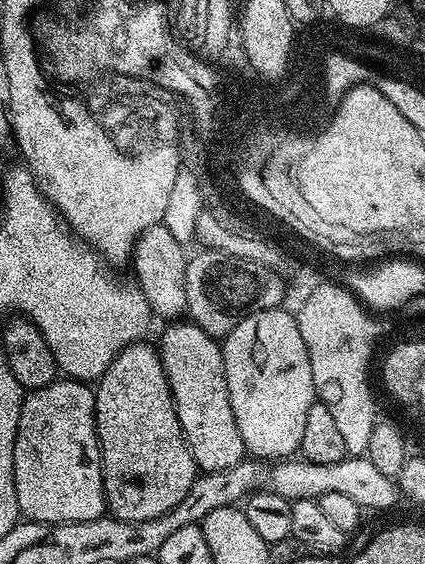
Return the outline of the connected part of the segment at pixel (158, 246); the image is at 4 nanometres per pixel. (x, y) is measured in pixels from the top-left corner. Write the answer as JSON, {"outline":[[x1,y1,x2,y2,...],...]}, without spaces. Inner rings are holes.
{"outline":[[161,222,142,230,132,248,130,265,136,271,135,283,142,290,153,317,161,316,164,322,172,322,183,317,188,311,186,306,186,266,188,256,185,245,170,234,167,224],[185,251,185,252,184,252]]}

